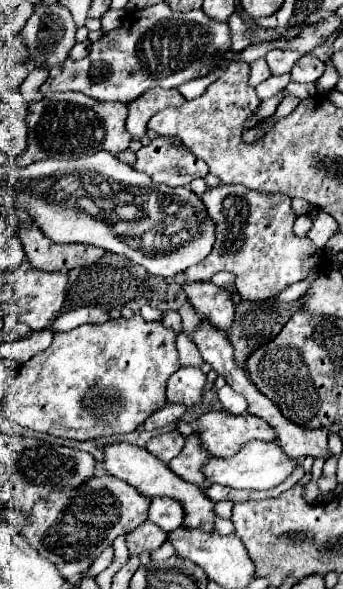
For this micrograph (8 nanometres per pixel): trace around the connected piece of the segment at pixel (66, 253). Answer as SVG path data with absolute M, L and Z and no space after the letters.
M20 228L18 230L22 248L26 252L28 262L36 270L72 270L80 266L90 266L104 250L88 244L56 244L52 242L40 228Z

